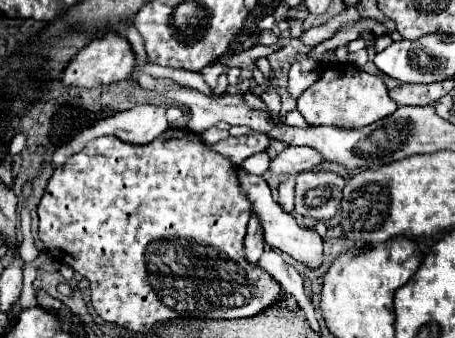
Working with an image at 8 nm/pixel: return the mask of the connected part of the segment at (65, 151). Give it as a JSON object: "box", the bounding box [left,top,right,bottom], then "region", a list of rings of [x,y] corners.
{"box":[51,105,170,167],"region":[[[136,105],[128,111],[122,111],[122,113],[116,113],[114,117],[108,117],[108,119],[102,119],[102,121],[96,121],[94,125],[86,126],[78,134],[76,134],[67,144],[60,146],[54,153],[54,157],[51,159],[51,163],[54,167],[63,165],[70,155],[74,155],[83,149],[86,143],[94,139],[94,137],[100,137],[100,135],[114,135],[126,143],[150,143],[152,139],[156,139],[160,133],[164,133],[170,123],[166,121],[166,115],[164,115],[164,107],[162,105]]]}

